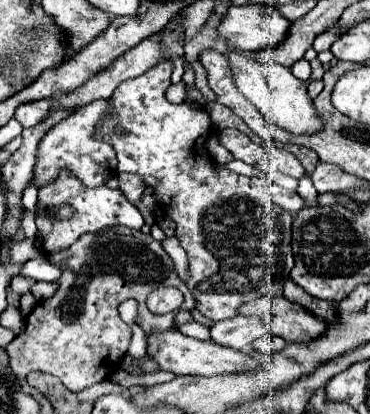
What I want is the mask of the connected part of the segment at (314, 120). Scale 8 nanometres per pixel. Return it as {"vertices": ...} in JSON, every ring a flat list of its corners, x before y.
{"vertices":[[231,49,227,53,227,61,235,87,263,113,267,121,295,135,321,129,321,119,313,109,313,101,307,95,307,83,297,79,287,67,281,67,279,63,259,63,257,59,241,55,237,49]]}

